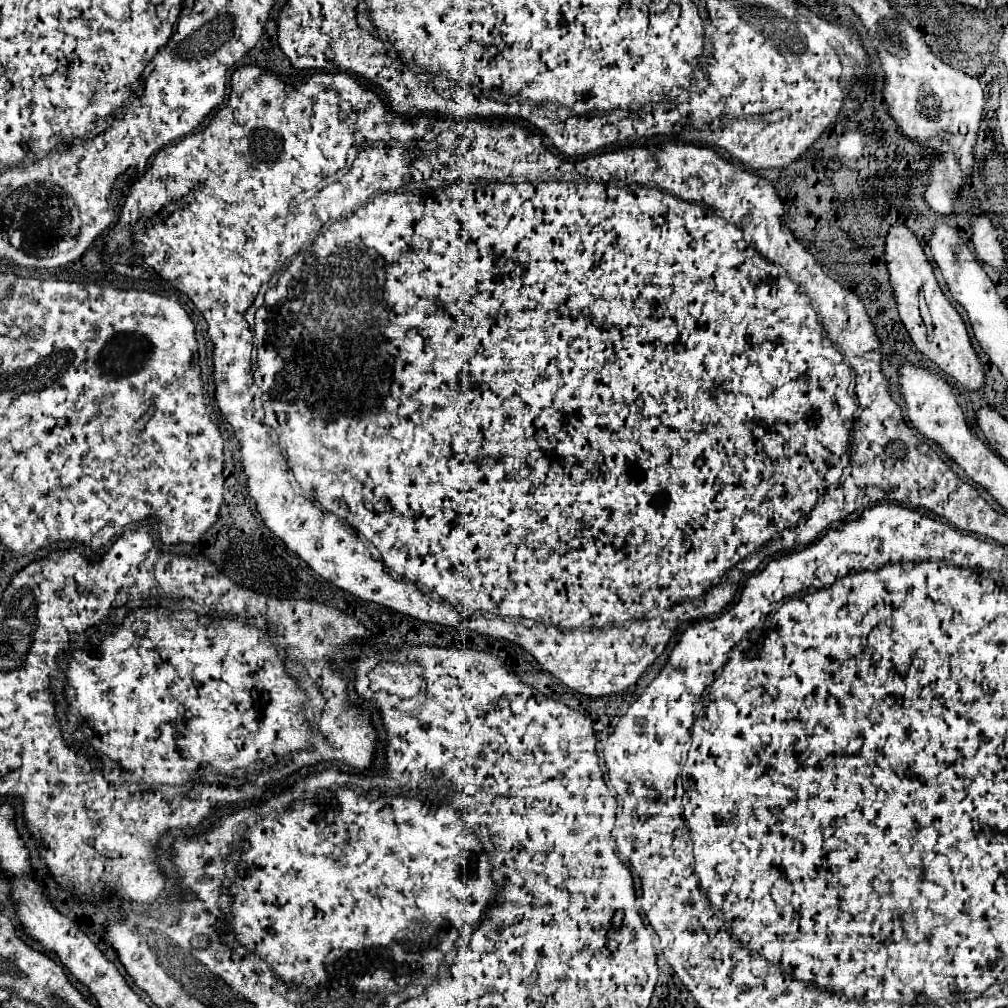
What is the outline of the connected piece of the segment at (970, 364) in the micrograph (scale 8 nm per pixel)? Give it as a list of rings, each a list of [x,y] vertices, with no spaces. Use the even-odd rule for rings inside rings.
[[[893,225],[885,237],[885,263],[889,271],[889,285],[897,303],[899,317],[913,339],[915,347],[933,363],[939,365],[947,375],[963,383],[967,389],[979,389],[985,385],[983,365],[973,351],[967,327],[959,317],[957,309],[943,295],[929,259],[923,253],[923,245],[911,229],[905,225]]]

